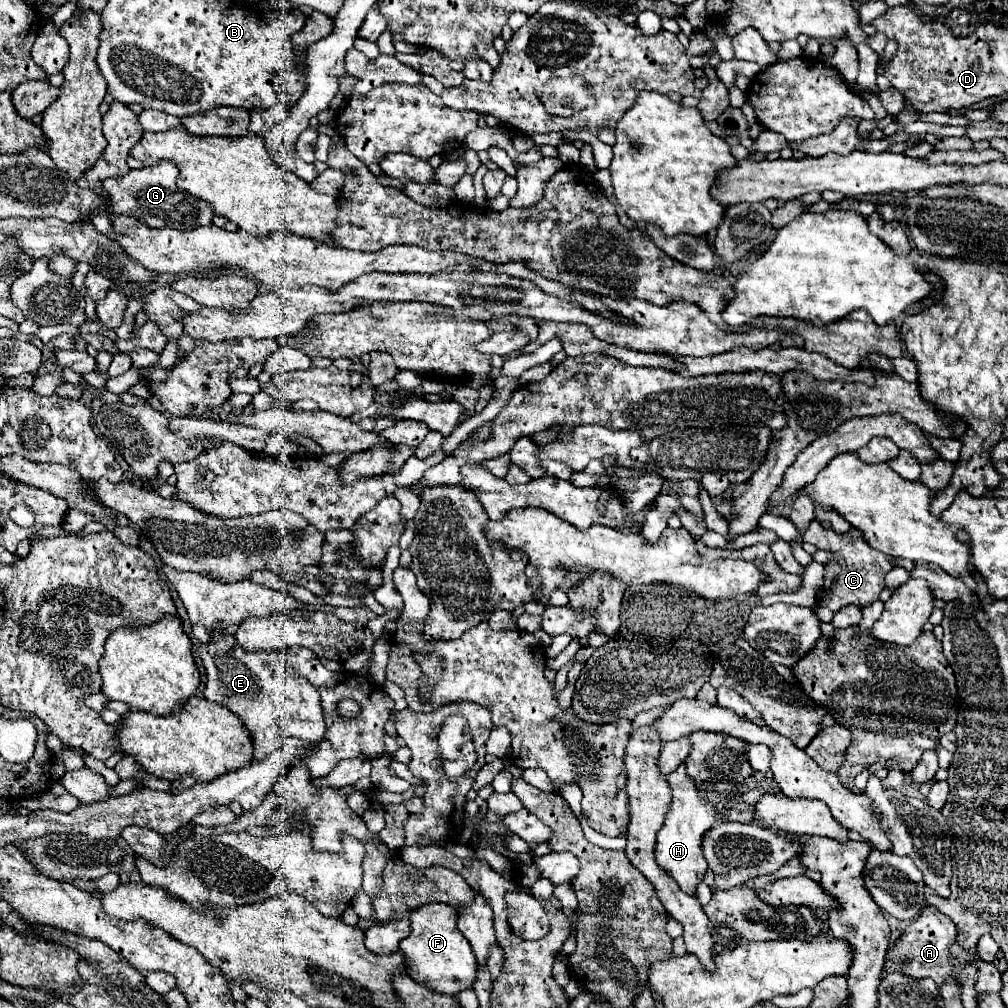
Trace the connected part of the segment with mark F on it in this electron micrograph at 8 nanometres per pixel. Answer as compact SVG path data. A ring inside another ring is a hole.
M443 902L423 904L411 912L411 934L401 940L399 948L405 954L405 964L409 966L409 976L441 994L457 996L463 990L469 990L477 976L477 960L471 952L471 944L457 930L459 912Z

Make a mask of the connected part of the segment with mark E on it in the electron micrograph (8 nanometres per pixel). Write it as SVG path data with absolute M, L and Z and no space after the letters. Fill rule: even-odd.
M221 634L211 644L199 648L199 656L207 672L207 684L203 690L205 698L217 700L225 708L229 708L233 714L237 714L243 722L243 728L249 732L249 738L253 742L253 760L249 764L263 762L273 750L277 750L283 744L283 738L299 738L305 744L319 744L323 740L325 720L323 720L323 712L319 704L319 692L301 676L287 672L283 664L283 652L249 652L247 654L243 652L243 648L239 648L237 640L231 634Z

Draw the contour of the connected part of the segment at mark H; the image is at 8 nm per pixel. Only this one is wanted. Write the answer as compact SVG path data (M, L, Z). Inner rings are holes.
M683 766L671 772L671 776L667 776L667 782L673 792L673 800L665 816L665 824L657 832L655 856L657 856L657 864L667 872L667 876L671 876L685 894L693 896L697 890L697 884L703 880L703 874L707 872L707 862L701 852L701 838L715 824L717 808L713 802L697 794L697 788L691 782L691 778L685 774Z

